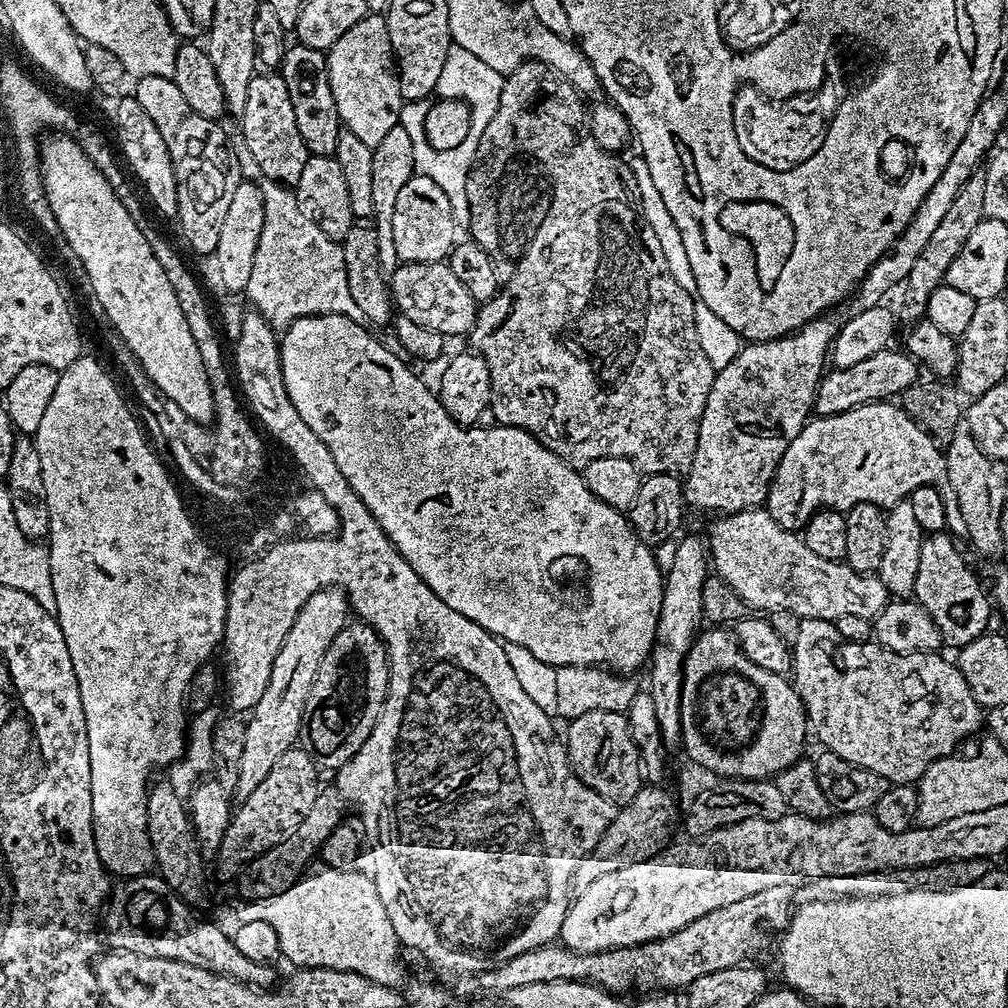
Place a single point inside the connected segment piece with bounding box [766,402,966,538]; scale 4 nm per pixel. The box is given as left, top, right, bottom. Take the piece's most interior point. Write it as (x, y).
(837, 461)

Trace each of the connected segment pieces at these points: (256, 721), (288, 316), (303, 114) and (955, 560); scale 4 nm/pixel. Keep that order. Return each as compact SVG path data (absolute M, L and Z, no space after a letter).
M333 586L322 588L313 594L302 606L301 612L294 618L277 657L266 685L266 692L246 720L246 742L243 744L243 755L239 761L238 784L234 793L237 801L243 802L270 774L274 762L286 754L286 750L297 747L302 726L302 714L310 686L316 677L322 654L334 642L334 638L350 620L350 605L347 595Z
M266 180L261 183L260 189L265 217L253 258L252 273L244 291L245 297L248 296L253 303L251 305L255 311L268 319L270 325L276 330L286 330L300 317L329 315L347 316L356 325L366 326L368 319L351 297L341 243L333 242L322 232L317 221L302 210L299 197L289 187L277 184L276 181Z
M296 42L293 45L293 48L291 45L285 51L278 74L286 82L286 90L290 90L290 103L294 105L298 134L302 134L302 142L306 142L311 155L335 157L342 125L328 81L328 57L305 44Z
M947 531L925 535L918 561L918 578L914 580L914 599L926 614L930 614L941 641L959 650L989 631L988 619L994 616L994 608L985 585L984 588L980 585L975 570L955 543L959 544Z

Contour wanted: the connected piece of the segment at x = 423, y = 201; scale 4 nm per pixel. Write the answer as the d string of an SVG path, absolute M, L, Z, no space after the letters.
M417 174L410 178L406 186L399 191L398 198L395 199L393 230L397 258L405 264L438 264L447 261L458 243L458 236L456 236L458 225L454 210L450 206L450 198L433 178Z

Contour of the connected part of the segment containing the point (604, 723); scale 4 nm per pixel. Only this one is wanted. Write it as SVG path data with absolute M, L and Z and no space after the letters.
M590 710L578 718L567 721L568 764L572 772L586 786L590 786L610 803L623 806L638 794L642 786L642 765L640 751L628 731L628 717L623 712Z

